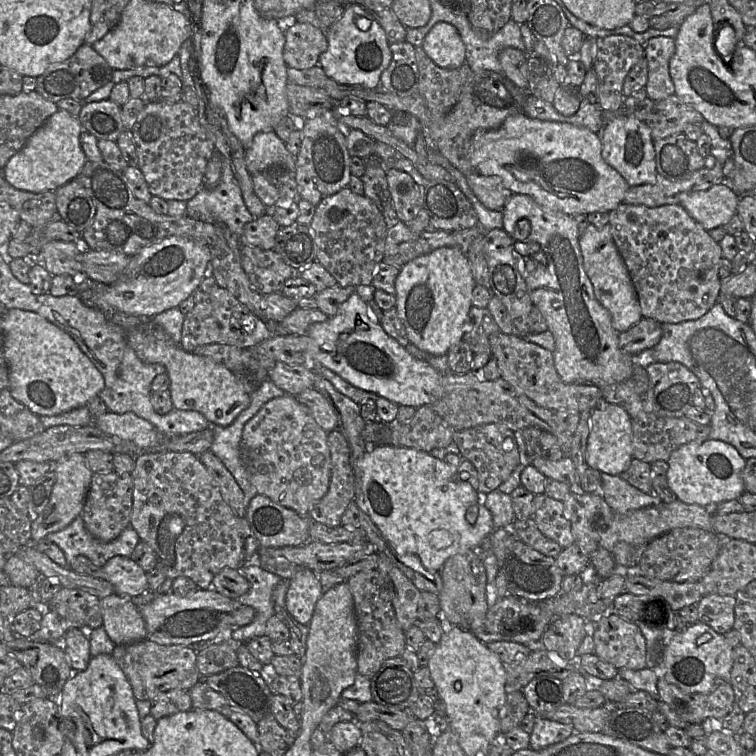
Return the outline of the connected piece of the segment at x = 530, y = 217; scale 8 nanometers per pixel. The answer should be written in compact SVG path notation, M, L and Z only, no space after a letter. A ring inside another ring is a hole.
M512 193L508 198L508 200L506 201L502 213L503 213L503 230L511 238L513 238L517 242L537 243L540 246L539 251L532 256L534 261L537 262L537 265L536 268L527 277L526 284L534 306L536 306L544 316L548 330L551 331L551 333L554 336L555 339L555 348L553 351L554 366L562 381L567 384L588 383L588 384L594 384L598 387L603 387L606 385L623 382L629 379L633 374L634 366L640 365L638 364L638 356L626 354L619 348L618 344L619 332L617 332L612 326L612 318L609 311L596 298L594 294L593 285L584 270L583 257L579 246L580 235L578 234L577 224L573 216L562 213L557 210L547 208L536 202L532 197L528 195L521 195L514 193Z

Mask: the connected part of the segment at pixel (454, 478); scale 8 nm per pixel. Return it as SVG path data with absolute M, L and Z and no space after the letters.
M392 445L369 448L355 464L354 501L369 515L396 555L415 555L430 571L440 572L449 557L478 549L494 530L491 513L471 484L461 480L444 460L415 448Z

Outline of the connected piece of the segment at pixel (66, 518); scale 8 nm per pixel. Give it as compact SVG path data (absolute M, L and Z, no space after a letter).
M73 453L53 463L56 482L53 486L48 505L37 516L31 515L31 543L37 543L50 533L65 529L71 522L81 516L93 472L89 469L84 454Z

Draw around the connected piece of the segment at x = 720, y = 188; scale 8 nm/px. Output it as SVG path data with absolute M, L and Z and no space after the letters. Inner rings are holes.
M717 184L688 193L680 205L705 230L724 227L737 213L740 200L729 184Z

